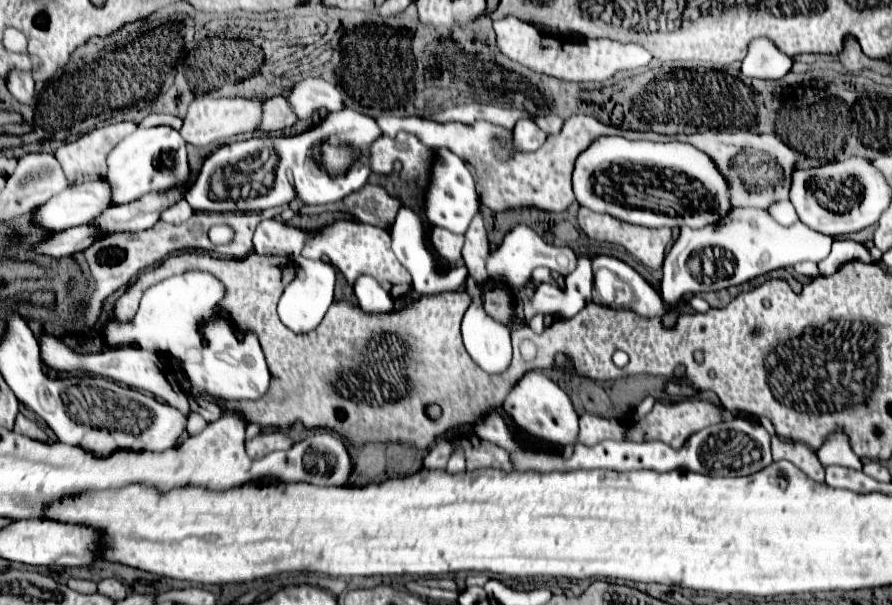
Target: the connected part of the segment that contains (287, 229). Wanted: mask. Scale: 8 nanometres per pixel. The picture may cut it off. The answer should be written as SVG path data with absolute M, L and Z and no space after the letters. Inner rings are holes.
M263 220L253 236L253 250L257 254L277 254L287 258L297 258L303 250L303 244L315 236L317 230L301 230L285 224L283 220Z

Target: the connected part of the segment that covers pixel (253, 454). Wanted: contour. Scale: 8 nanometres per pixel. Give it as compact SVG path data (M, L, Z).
M263 434L263 436L255 436L253 440L249 440L247 456L255 460L269 452L287 450L287 448L291 448L291 440L285 434Z

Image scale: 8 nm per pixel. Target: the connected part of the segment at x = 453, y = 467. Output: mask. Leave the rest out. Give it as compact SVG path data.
M455 452L449 460L449 466L447 466L447 472L451 474L457 474L457 472L463 472L465 470L465 456L461 452Z

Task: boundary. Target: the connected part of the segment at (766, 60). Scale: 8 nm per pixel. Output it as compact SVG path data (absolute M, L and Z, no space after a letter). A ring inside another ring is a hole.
M755 38L747 48L741 72L749 78L783 78L793 68L793 58L787 56L769 38Z

